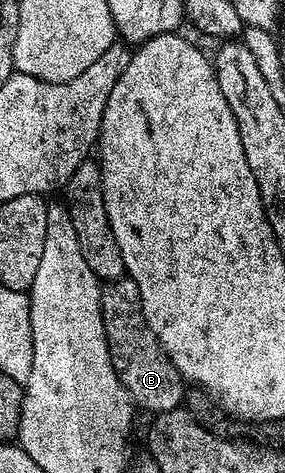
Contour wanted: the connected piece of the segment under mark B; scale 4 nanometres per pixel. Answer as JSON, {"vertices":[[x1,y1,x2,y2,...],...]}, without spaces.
{"vertices":[[124,276,115,282,106,283,101,290,101,308,103,309,103,327,107,337,111,363,121,380,121,384,129,392,132,402,140,411,148,410,148,415,151,416,180,409,185,402,185,379,179,373,179,369,171,363,167,353,161,348,153,328,149,328,141,308,141,292,135,281]]}

